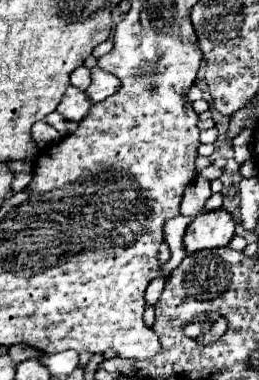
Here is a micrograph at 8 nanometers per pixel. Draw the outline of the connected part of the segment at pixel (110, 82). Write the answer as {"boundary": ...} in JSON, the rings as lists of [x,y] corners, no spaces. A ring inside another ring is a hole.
{"boundary":[[[99,66],[91,70],[91,80],[93,80],[93,82],[91,82],[91,86],[89,86],[85,92],[87,92],[87,96],[93,100],[93,104],[105,100],[105,98],[111,96],[111,94],[115,94],[115,92],[119,90],[119,84],[121,84],[117,76],[107,74],[107,72],[101,70]]]}

